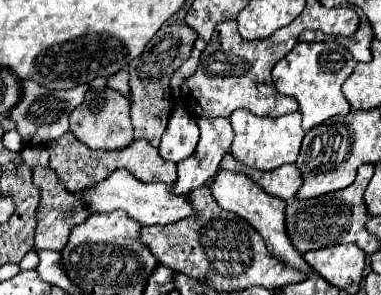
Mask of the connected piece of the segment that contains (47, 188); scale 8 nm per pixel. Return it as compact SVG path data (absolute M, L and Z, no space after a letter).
M49 166L33 168L33 184L41 186L41 204L39 204L39 218L37 218L39 226L35 230L35 250L61 250L61 248L65 248L65 244L69 240L69 232L91 216L89 206L81 200L79 194L71 194L61 184L61 180L53 172L53 168L49 168Z

